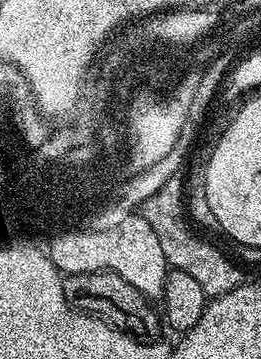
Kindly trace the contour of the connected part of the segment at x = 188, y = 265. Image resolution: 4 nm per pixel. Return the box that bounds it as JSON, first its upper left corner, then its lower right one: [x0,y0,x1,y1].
[140,178,244,298]

